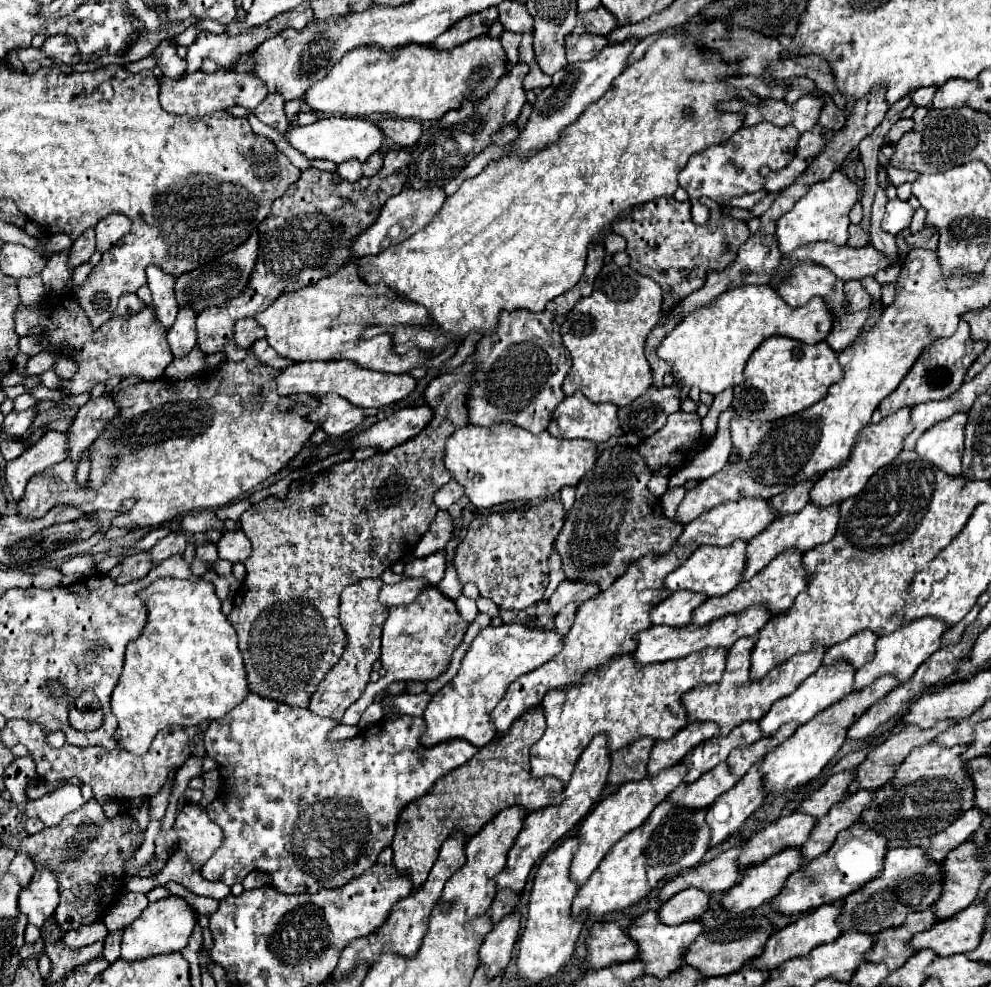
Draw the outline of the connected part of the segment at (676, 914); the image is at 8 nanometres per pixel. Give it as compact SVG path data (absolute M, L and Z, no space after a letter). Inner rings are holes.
M684 889L658 909L658 919L664 925L680 925L686 921L700 919L706 909L708 909L708 893L700 889Z

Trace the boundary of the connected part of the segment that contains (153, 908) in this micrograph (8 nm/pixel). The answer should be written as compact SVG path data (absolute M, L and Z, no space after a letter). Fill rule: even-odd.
M170 895L156 903L148 903L148 907L134 919L122 937L122 959L138 961L160 953L182 951L188 945L192 929L196 925L196 911L178 895Z

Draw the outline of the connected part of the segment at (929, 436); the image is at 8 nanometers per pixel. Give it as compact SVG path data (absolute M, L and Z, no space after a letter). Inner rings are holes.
M958 413L942 423L936 423L930 431L922 433L922 439L916 443L916 453L944 469L948 475L960 475L966 421L968 415Z

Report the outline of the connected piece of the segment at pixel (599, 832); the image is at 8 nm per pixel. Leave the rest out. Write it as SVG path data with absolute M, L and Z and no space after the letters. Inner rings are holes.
M676 763L674 767L666 769L666 771L660 771L658 775L650 775L650 777L644 777L640 781L634 781L634 783L624 783L616 793L608 795L606 799L602 799L588 815L586 819L582 821L580 825L580 831L578 831L578 839L580 839L580 847L574 855L574 861L572 861L572 869L570 869L570 875L572 879L582 885L588 881L588 877L596 871L598 863L602 861L602 857L608 853L608 849L620 841L620 837L624 837L626 833L630 833L632 829L640 827L648 815L654 811L654 807L658 803L662 803L684 779L686 775L686 765L684 763Z

